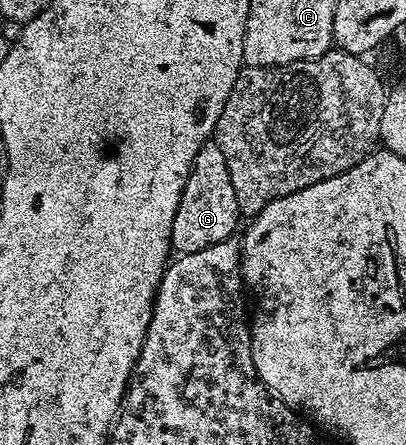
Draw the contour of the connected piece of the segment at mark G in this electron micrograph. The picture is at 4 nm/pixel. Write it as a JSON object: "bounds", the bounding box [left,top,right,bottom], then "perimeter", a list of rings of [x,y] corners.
{"bounds":[170,143,240,254],"perimeter":[[[204,143],[196,154],[196,162],[192,162],[188,182],[184,182],[180,206],[176,206],[176,218],[172,218],[170,247],[181,254],[216,246],[216,242],[224,242],[235,235],[238,220],[240,213],[236,193],[232,190],[232,177],[228,175],[228,162],[224,162],[224,153],[218,144]]]}

